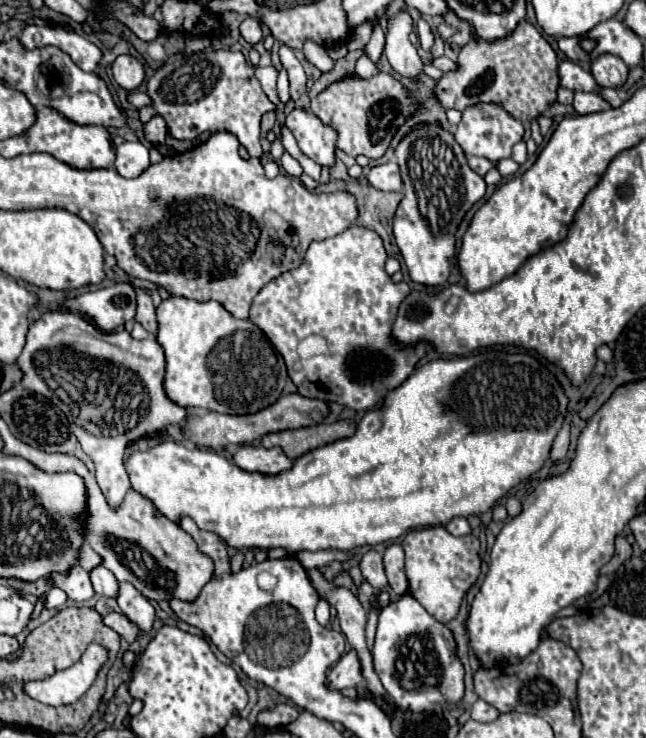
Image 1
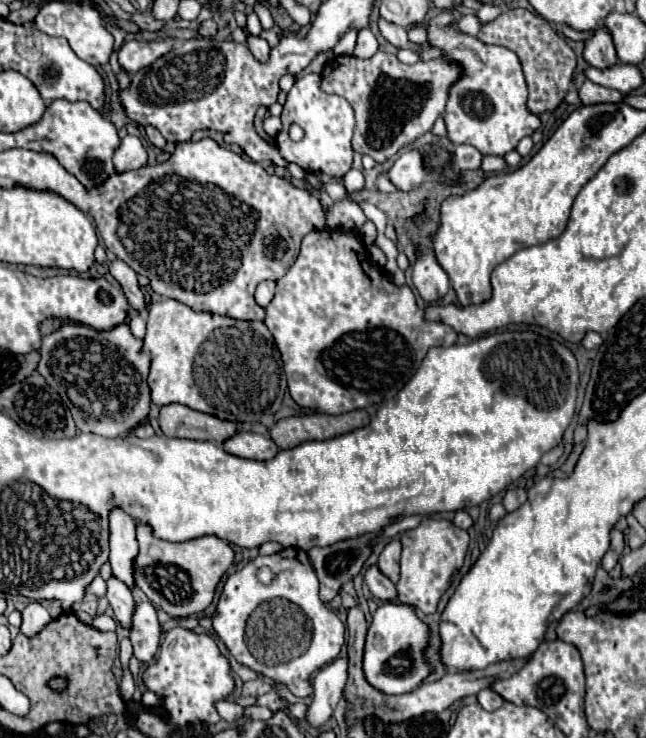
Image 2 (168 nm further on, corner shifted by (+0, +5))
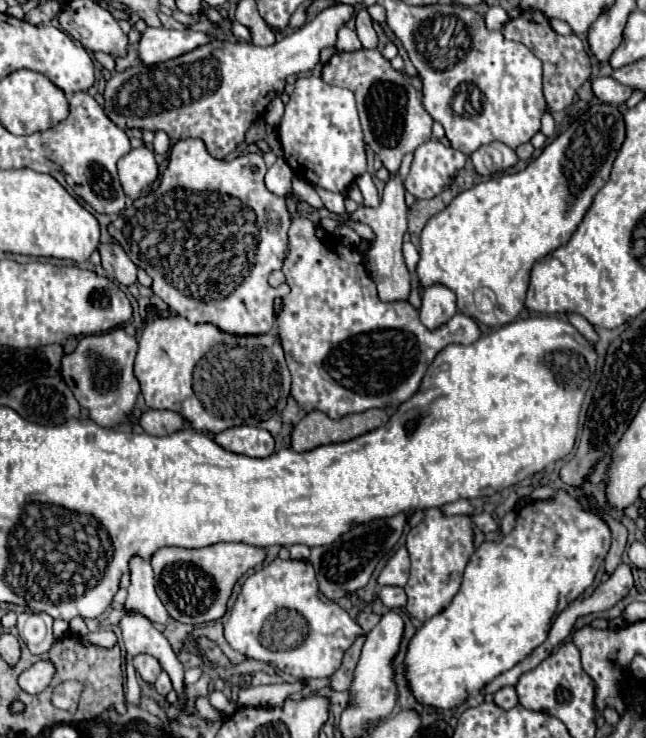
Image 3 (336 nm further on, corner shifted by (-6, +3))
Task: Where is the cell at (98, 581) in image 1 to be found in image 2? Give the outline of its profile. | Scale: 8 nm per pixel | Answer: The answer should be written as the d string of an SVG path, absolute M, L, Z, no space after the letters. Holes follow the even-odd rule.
M115 576L107 580L107 600L115 612L115 620L119 622L119 626L131 630L135 600L133 600L131 590L125 584L119 584L119 580Z

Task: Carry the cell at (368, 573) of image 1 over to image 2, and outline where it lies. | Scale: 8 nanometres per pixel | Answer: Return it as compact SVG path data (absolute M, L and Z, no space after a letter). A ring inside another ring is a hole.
M371 566L371 568L365 572L365 584L369 586L371 594L373 594L377 600L393 602L393 600L397 598L397 588L395 588L395 584L393 584L387 576L383 576L377 566Z

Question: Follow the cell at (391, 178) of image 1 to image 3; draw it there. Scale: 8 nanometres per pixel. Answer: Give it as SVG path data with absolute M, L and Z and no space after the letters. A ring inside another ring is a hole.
M433 138L415 150L409 176L405 178L405 190L415 198L433 198L449 186L451 178L465 166L465 162L467 156L463 152Z

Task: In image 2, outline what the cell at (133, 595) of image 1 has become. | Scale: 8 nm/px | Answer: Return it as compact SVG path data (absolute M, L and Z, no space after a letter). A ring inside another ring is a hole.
M149 602L137 604L135 624L129 634L129 640L133 644L133 656L143 664L153 660L159 648L159 638L161 638L161 630L159 630L159 620L157 620L157 612L153 604Z

